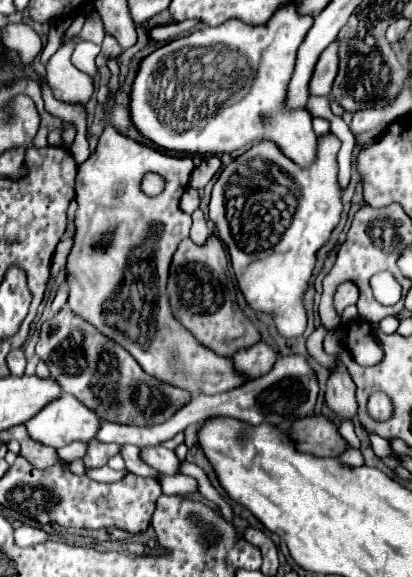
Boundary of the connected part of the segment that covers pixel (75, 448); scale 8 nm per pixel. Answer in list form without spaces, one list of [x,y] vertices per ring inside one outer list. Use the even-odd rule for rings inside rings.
[[[72,442],[72,444],[64,446],[64,448],[58,448],[56,452],[58,452],[58,456],[64,458],[66,462],[72,462],[72,460],[82,458],[82,456],[86,454],[86,444],[84,444],[84,442]]]

